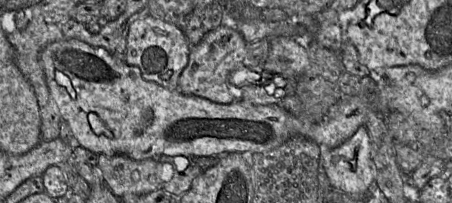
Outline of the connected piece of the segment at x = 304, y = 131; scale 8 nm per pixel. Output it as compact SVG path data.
M64 38L60 41L50 43L43 49L40 58L50 95L58 107L62 121L66 121L68 123L78 144L96 154L104 154L106 156L124 155L134 160L156 159L163 162L164 158L176 155L186 155L189 157L223 156L230 153L250 155L274 149L295 136L308 138L320 146L327 146L328 148L333 149L347 141L354 135L360 126L364 125L367 108L370 104L368 97L343 96L337 103L329 108L322 121L314 122L309 119L296 117L278 105L255 105L244 101L236 101L232 104L226 105L218 104L202 97L184 95L178 90L164 88L154 82L145 80L138 67L131 66L124 61L116 59L115 56L108 52L105 48L93 47L78 39Z

